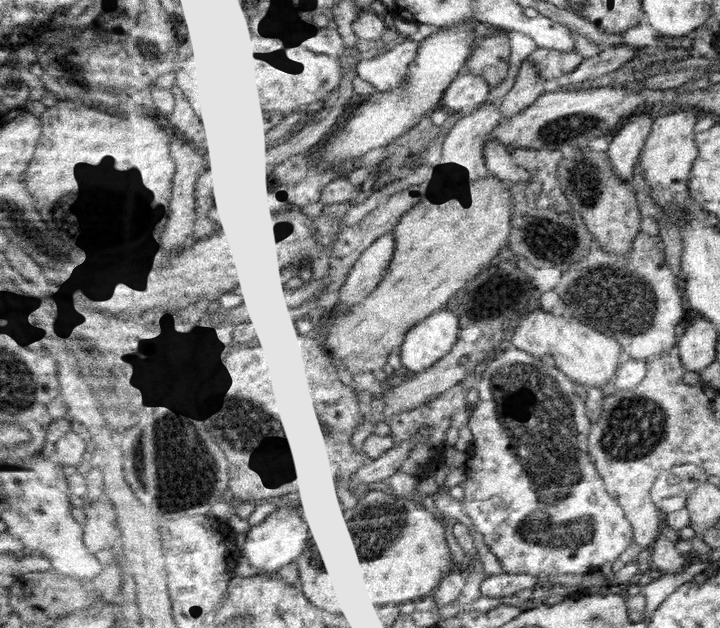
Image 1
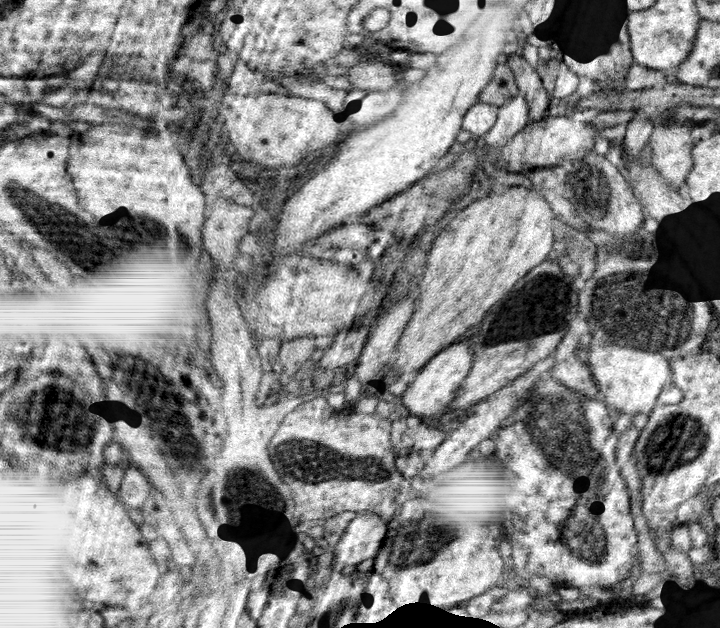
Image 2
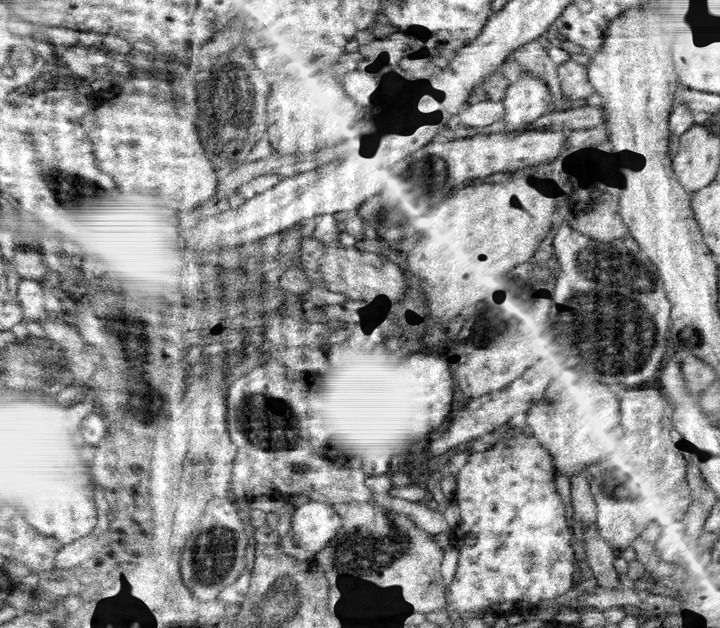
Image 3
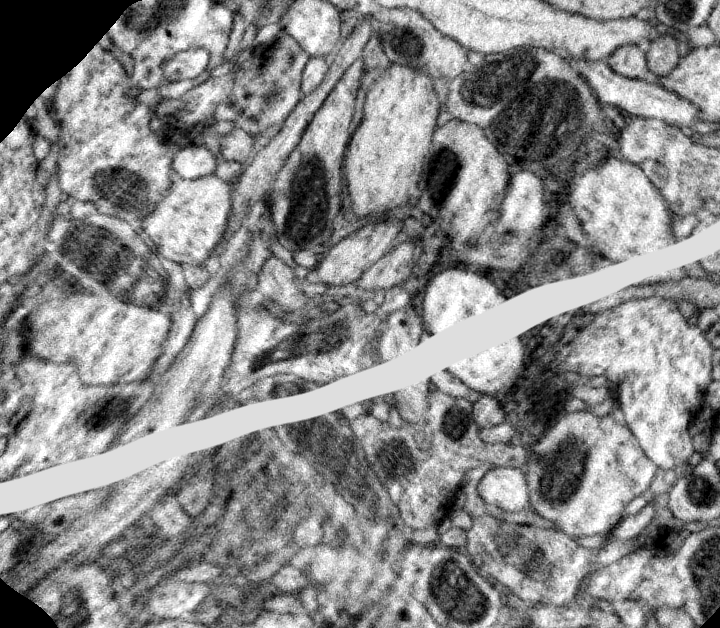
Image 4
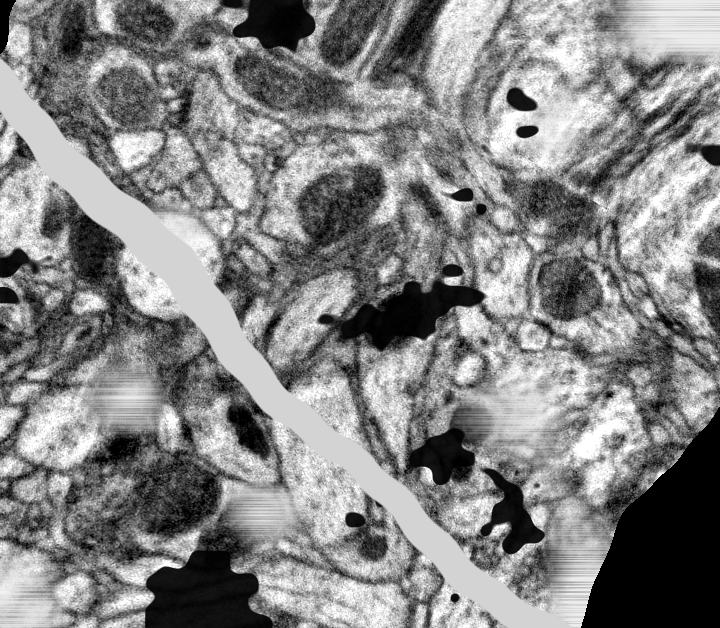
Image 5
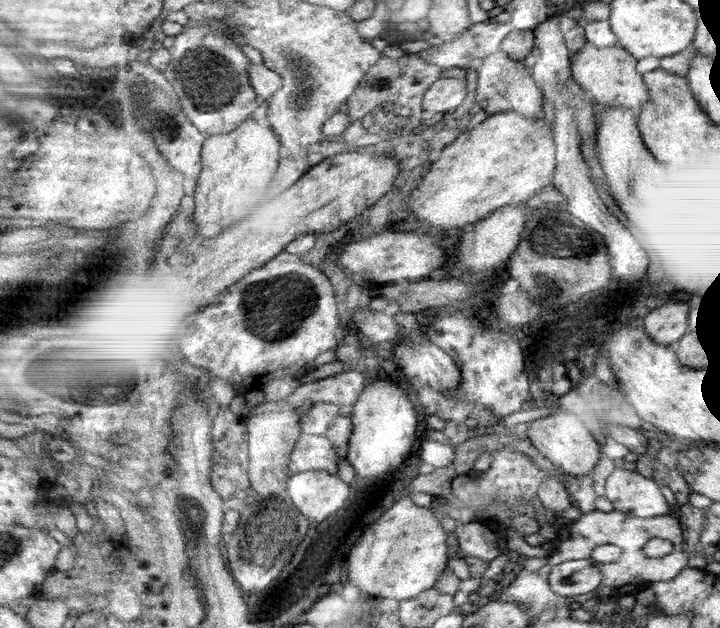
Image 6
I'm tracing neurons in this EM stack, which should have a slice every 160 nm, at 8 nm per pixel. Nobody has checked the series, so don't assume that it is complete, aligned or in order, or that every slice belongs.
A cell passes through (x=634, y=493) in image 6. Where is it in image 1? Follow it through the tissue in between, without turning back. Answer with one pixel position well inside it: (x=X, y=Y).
(x=708, y=504)

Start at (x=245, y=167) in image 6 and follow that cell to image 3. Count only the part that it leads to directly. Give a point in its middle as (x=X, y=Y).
(x=306, y=116)

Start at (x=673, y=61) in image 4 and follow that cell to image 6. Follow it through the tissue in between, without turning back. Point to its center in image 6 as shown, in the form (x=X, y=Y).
(x=692, y=349)

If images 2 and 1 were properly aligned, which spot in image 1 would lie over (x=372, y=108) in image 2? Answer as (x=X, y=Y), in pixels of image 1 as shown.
(x=370, y=73)

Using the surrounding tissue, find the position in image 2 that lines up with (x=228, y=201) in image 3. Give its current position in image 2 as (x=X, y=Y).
(x=213, y=238)

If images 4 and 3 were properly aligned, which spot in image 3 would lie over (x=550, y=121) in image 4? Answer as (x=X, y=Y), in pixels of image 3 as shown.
(x=606, y=334)

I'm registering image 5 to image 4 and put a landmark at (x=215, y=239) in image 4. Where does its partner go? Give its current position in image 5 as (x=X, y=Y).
(x=488, y=278)

